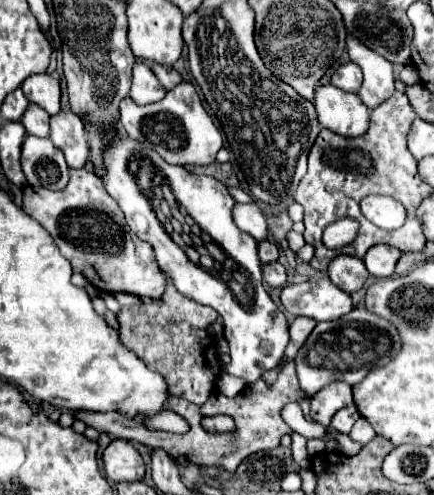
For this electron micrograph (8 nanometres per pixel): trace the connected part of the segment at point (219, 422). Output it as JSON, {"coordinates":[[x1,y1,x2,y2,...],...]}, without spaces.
{"coordinates":[[216,415,210,419,202,419,201,424,210,433,226,433,234,431,234,421,226,415]]}

